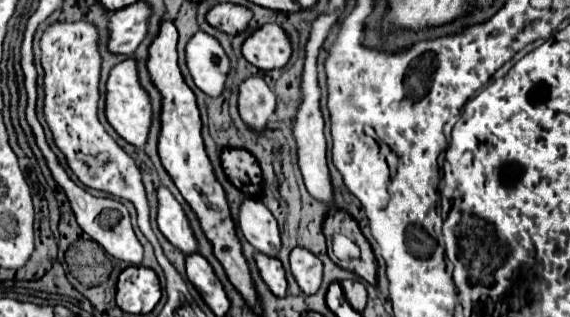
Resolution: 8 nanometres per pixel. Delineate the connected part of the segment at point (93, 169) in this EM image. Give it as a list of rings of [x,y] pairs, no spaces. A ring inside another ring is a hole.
[[[89,21],[53,23],[41,37],[41,63],[45,69],[45,117],[55,137],[57,147],[65,153],[69,167],[75,171],[85,187],[93,187],[131,201],[137,209],[137,225],[155,249],[155,257],[167,279],[167,293],[171,299],[183,295],[187,289],[183,277],[165,257],[149,221],[147,191],[141,181],[141,169],[135,159],[117,145],[117,141],[105,131],[97,117],[99,103],[99,79],[103,57],[99,53],[99,29]]]

